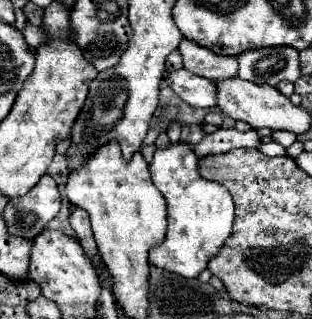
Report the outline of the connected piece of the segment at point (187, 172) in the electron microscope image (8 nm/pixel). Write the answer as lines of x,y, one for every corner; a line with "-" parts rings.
179,141
169,143
167,149
155,149
153,161
149,165
157,189
167,199
169,223
165,239
159,245
151,247
149,261
183,277
197,277
207,267
209,259
219,253
221,245
231,235
235,209
231,193
225,189
225,185
207,181
199,175
197,161
199,159
193,147
185,141

